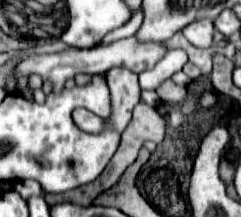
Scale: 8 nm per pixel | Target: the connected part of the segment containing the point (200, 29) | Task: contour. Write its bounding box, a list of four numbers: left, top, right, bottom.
[183,19,215,49]

